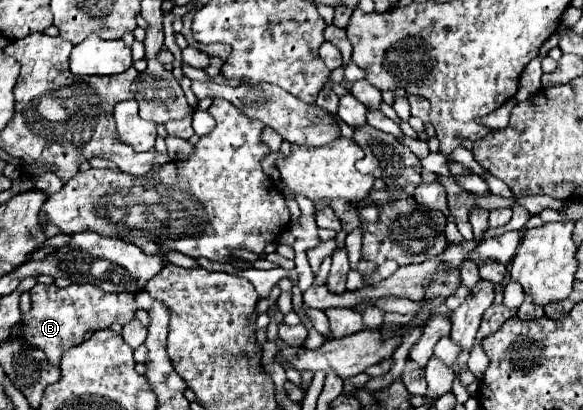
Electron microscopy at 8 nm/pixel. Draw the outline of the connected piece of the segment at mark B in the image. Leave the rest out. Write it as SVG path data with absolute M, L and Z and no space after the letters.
M37 283L31 289L31 301L33 307L29 313L21 315L21 325L25 327L23 339L29 347L43 349L49 363L59 365L61 355L83 343L83 337L87 331L97 331L97 329L107 329L113 323L127 325L137 311L135 305L135 293L105 293L99 287L93 287L89 283L85 285L69 285L65 289L57 285L43 285Z

